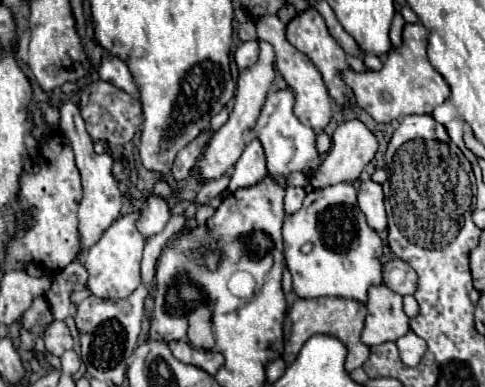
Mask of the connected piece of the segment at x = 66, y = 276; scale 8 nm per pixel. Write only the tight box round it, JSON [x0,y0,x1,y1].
[46,258,88,321]

